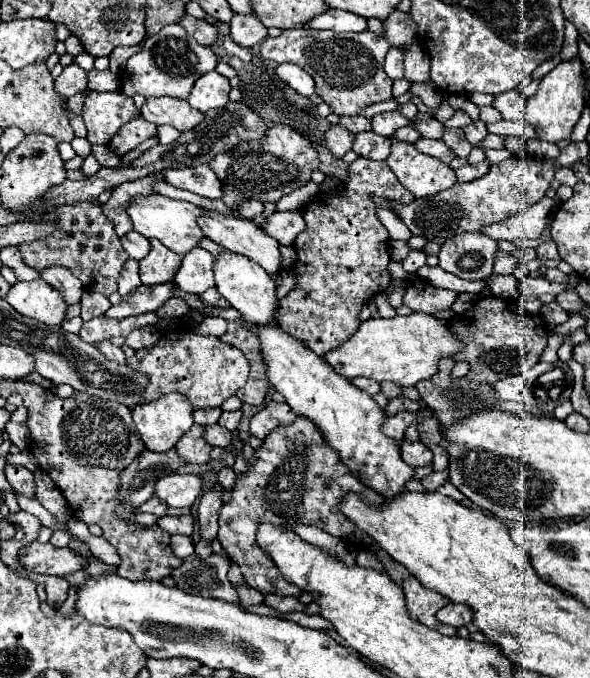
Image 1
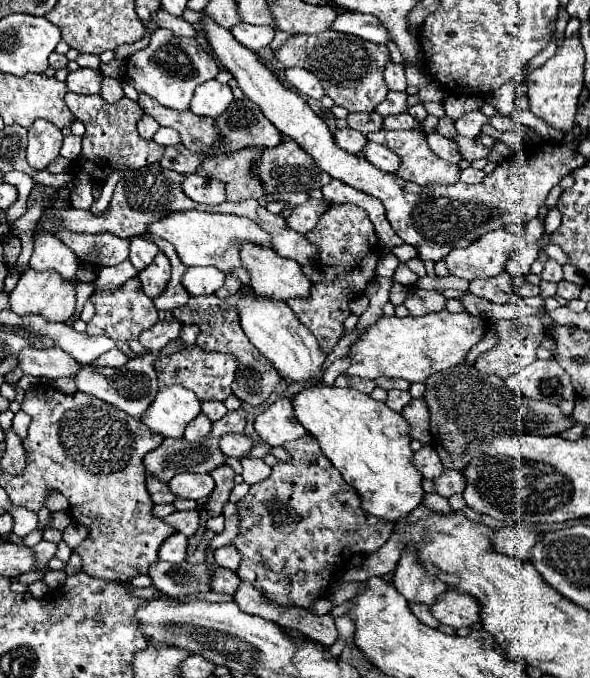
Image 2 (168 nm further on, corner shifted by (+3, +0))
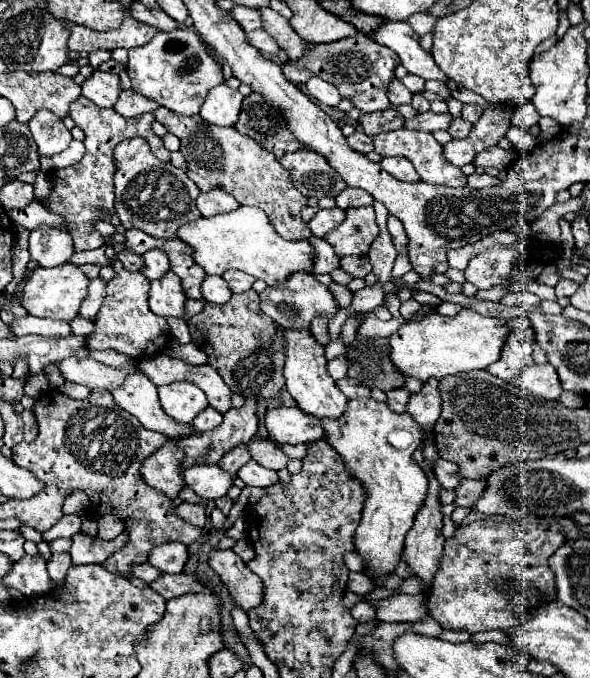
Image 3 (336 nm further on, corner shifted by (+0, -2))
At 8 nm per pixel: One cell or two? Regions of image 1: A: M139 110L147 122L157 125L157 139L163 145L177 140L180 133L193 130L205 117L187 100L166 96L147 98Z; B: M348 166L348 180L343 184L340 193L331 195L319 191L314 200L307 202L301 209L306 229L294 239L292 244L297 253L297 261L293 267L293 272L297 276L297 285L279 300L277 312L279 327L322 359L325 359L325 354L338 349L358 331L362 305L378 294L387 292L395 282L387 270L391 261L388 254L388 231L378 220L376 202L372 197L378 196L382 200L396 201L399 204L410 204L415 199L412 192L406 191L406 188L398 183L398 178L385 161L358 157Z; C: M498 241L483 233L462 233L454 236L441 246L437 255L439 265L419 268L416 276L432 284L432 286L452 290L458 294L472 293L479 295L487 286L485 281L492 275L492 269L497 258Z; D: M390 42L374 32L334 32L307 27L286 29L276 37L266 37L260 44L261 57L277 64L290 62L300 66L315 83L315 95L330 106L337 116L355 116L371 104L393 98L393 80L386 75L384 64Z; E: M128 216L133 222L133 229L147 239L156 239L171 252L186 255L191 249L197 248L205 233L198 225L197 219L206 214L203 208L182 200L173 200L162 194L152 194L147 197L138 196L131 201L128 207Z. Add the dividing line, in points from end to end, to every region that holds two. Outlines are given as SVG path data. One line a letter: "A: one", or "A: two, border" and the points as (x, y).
A: two, border (157, 126), (169, 124), (181, 132)
B: one
C: two, border (438, 265), (464, 279), (484, 281)
D: one
E: one

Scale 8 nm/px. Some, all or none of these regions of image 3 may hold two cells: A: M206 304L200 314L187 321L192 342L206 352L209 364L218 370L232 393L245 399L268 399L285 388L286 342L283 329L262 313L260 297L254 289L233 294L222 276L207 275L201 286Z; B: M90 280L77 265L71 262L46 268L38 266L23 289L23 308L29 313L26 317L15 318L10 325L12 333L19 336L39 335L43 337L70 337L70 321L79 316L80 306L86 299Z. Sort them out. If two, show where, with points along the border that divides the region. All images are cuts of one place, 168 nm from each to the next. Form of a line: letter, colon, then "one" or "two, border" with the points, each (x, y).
A: two, border (233, 294), (224, 303), (206, 302)
B: two, border (29, 315), (64, 319), (68, 322)

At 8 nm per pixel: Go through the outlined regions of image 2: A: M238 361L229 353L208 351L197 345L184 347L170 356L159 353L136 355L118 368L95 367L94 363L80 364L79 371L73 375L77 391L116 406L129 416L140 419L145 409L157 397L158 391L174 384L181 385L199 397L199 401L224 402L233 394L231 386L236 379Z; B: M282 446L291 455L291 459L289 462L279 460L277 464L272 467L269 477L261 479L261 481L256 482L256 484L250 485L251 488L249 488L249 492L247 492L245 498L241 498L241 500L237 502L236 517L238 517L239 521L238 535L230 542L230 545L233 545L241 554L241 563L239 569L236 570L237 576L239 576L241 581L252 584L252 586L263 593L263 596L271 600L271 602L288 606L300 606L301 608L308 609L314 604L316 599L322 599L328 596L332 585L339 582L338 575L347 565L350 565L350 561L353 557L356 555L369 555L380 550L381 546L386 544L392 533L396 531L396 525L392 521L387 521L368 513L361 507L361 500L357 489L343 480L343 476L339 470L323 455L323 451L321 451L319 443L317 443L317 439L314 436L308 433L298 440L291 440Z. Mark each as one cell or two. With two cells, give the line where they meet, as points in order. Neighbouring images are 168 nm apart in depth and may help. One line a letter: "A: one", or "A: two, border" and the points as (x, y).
A: two, border (160, 355), (152, 364), (158, 390)
B: one

